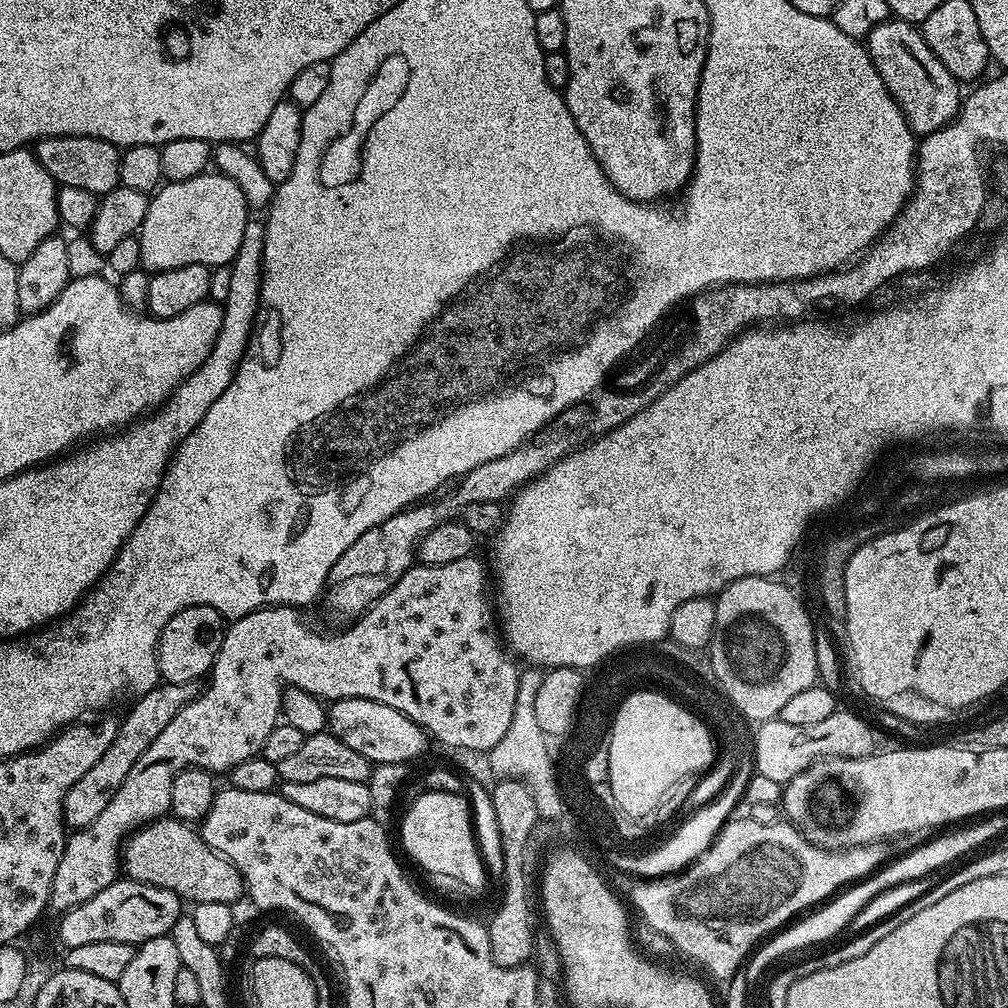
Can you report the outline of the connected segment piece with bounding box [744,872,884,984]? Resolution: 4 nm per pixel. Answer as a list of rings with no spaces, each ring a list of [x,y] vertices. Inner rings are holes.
[[[877,872],[865,876],[863,880],[857,880],[855,884],[849,884],[839,894],[831,897],[827,902],[819,905],[815,910],[801,915],[795,922],[789,923],[783,930],[777,931],[770,939],[767,939],[758,949],[753,951],[745,965],[746,980],[752,984],[758,981],[762,974],[768,972],[772,957],[784,958],[787,952],[796,952],[799,948],[808,948],[811,944],[820,944],[823,940],[832,940],[840,931],[847,929],[851,920],[870,901],[882,894],[882,890],[874,890],[874,879],[882,878]]]

